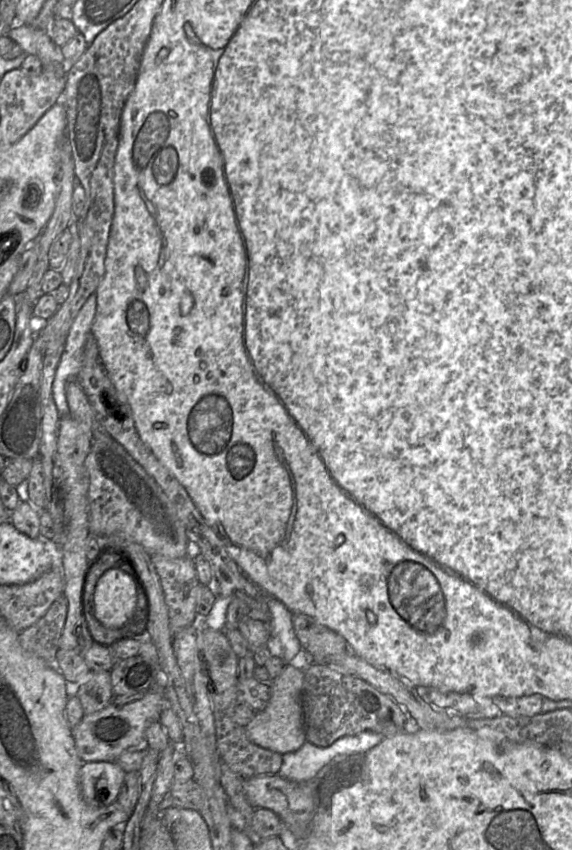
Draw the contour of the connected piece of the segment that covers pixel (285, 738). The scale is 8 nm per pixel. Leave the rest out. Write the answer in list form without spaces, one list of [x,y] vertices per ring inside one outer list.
[[[285,664],[281,674],[270,682],[267,706],[257,711],[253,720],[245,726],[246,735],[252,743],[283,755],[299,749],[306,742],[301,703],[303,677],[303,671]]]

